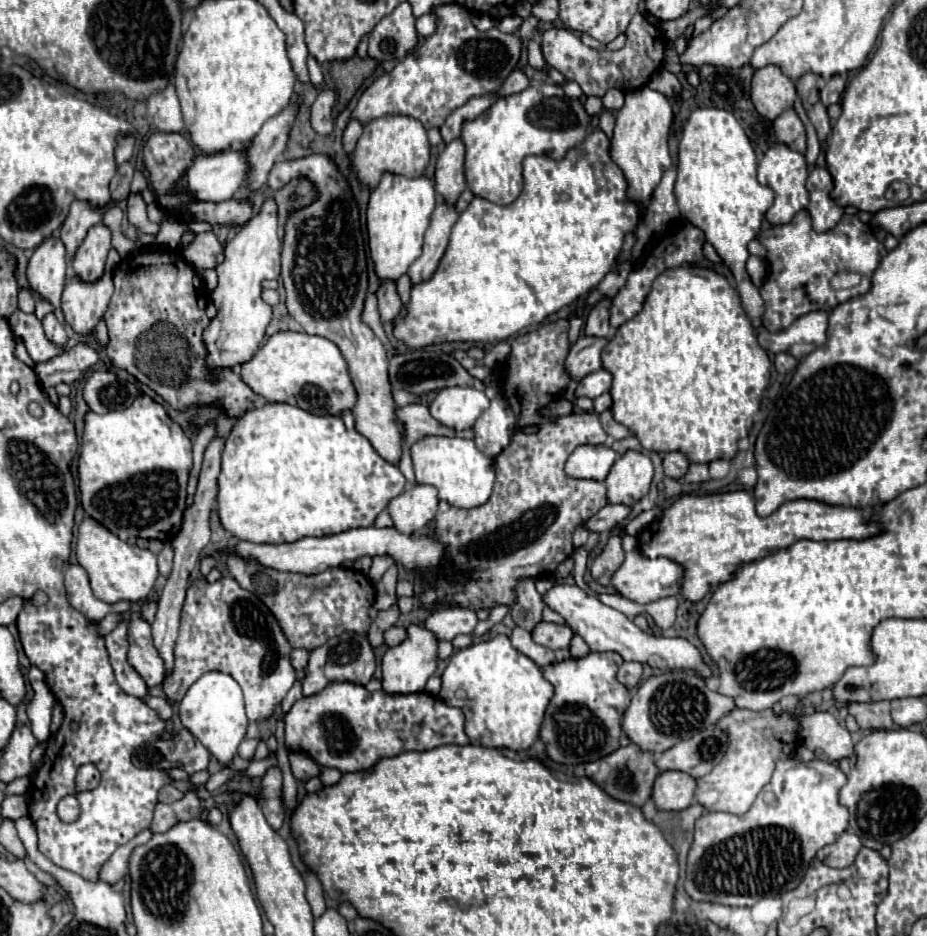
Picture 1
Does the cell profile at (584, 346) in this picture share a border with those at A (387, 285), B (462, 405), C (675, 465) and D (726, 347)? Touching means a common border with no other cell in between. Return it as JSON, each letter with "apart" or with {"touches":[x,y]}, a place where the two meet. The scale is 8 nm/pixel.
{"A":"apart","B":"apart","C":"apart","D":{"touches":[601,353]}}

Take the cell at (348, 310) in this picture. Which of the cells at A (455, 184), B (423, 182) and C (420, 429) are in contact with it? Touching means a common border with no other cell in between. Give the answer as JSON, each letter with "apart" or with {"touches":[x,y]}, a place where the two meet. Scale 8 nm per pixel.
{"A":"apart","B":{"touches":[366,244]},"C":{"touches":[401,428]}}

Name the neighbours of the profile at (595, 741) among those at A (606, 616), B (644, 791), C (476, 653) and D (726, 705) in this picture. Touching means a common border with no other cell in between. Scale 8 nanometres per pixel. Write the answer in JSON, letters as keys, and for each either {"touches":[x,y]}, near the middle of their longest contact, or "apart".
{"A":{"touches":[609,650]},"B":{"touches":[598,758]},"C":{"touches":[548,702]},"D":{"touches":[623,714]}}

